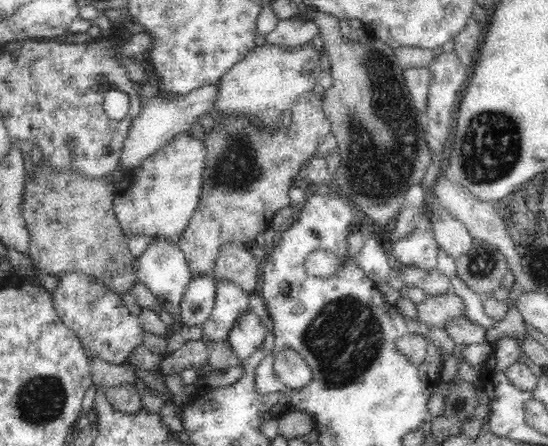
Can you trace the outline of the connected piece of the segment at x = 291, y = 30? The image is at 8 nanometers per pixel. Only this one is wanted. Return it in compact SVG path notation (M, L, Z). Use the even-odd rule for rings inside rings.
M301 16L280 20L275 28L265 35L265 43L296 49L297 46L308 45L308 41L317 39L318 35L317 24Z

